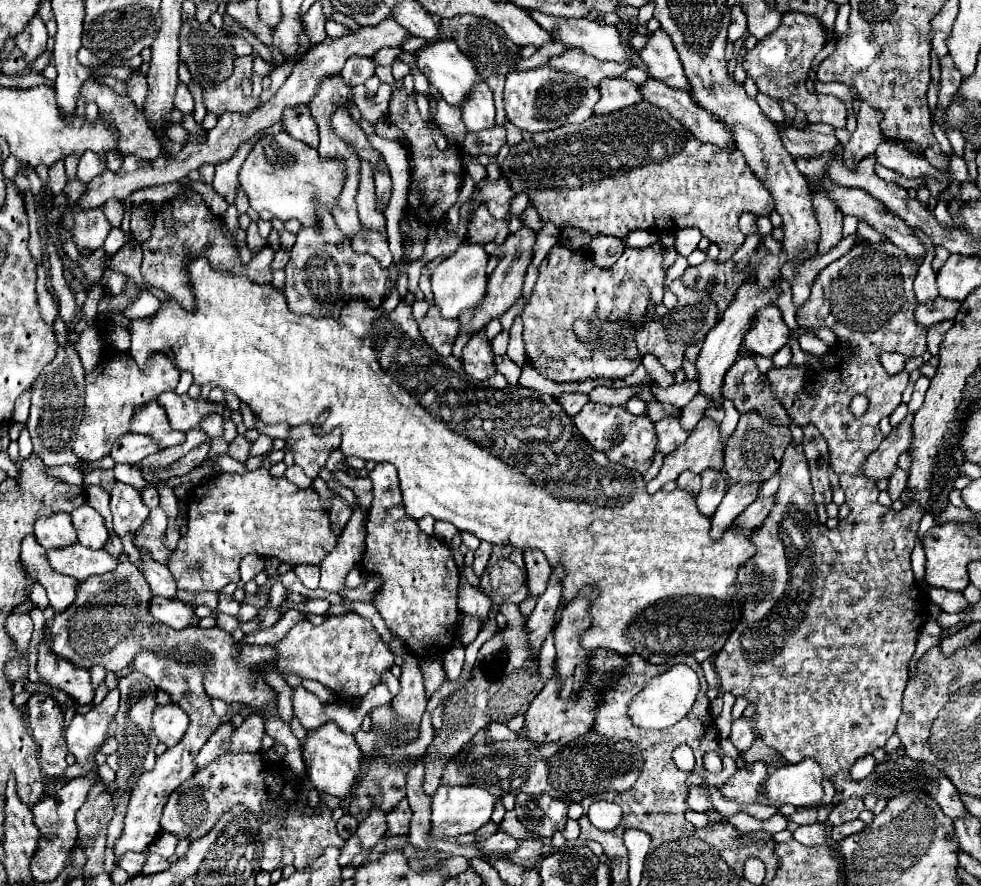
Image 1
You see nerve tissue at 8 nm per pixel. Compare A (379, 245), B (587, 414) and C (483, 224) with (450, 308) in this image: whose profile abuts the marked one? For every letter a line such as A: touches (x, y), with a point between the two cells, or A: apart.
A: apart
B: apart
C: touches (473, 243)

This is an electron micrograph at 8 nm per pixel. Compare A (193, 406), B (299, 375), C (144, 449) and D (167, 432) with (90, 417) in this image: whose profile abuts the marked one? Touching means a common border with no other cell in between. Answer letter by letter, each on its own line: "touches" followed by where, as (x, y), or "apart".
A: touches (164, 392)
B: touches (135, 360)
C: touches (117, 440)
D: touches (134, 412)

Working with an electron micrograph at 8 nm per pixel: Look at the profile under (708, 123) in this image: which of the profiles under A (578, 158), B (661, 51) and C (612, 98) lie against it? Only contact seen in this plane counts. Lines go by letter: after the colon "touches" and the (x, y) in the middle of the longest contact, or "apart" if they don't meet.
A: touches (686, 126)
B: touches (668, 84)
C: touches (639, 92)

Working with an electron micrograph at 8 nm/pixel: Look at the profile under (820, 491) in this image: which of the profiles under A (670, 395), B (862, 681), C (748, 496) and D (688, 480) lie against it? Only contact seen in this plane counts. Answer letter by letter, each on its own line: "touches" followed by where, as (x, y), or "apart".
A: apart
B: touches (809, 474)
C: apart
D: apart

